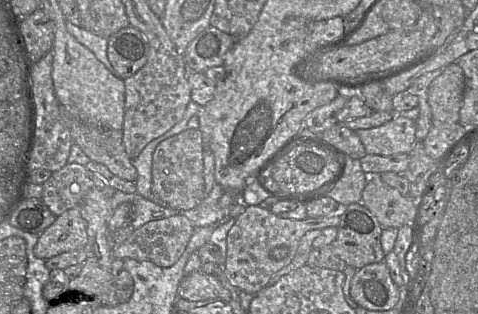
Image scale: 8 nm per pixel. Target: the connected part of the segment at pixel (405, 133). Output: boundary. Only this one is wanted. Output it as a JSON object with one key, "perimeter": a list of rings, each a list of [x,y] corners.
{"perimeter":[[[397,114],[378,127],[360,129],[355,132],[364,151],[370,155],[409,154],[416,143],[415,121]]]}

